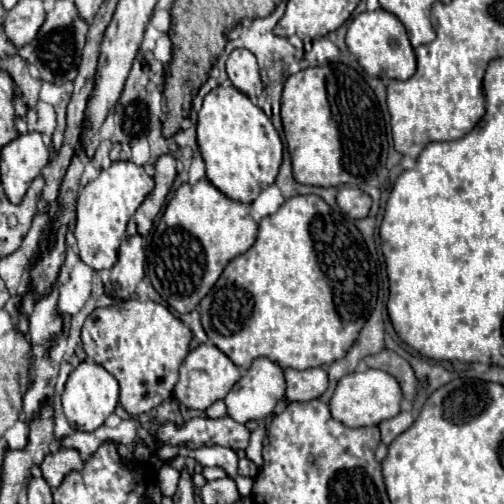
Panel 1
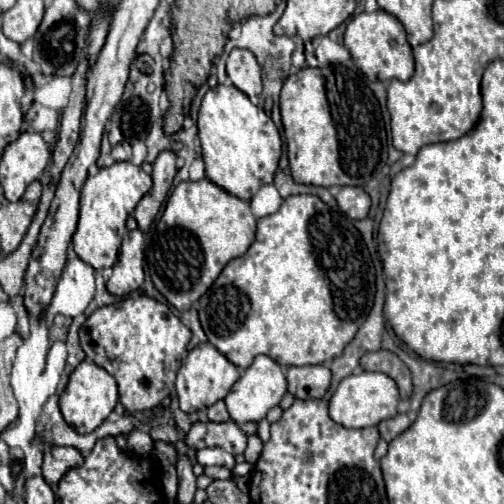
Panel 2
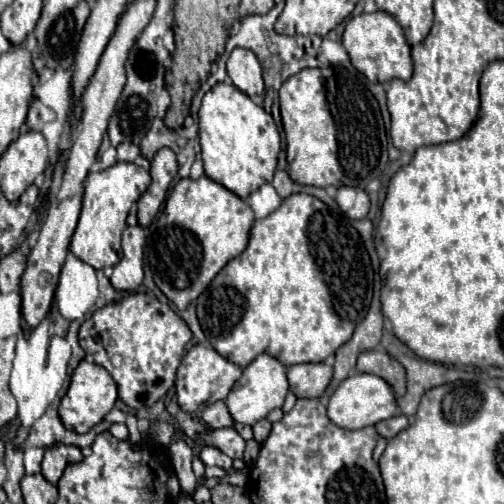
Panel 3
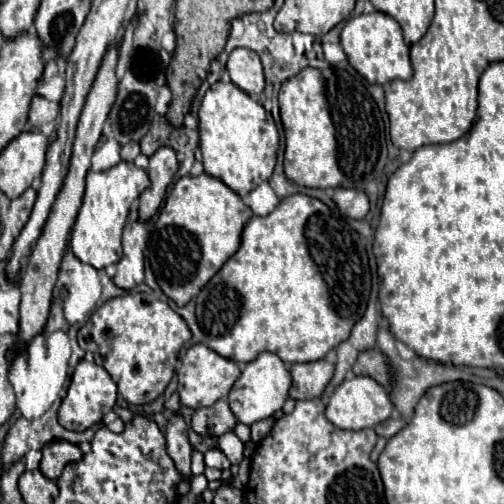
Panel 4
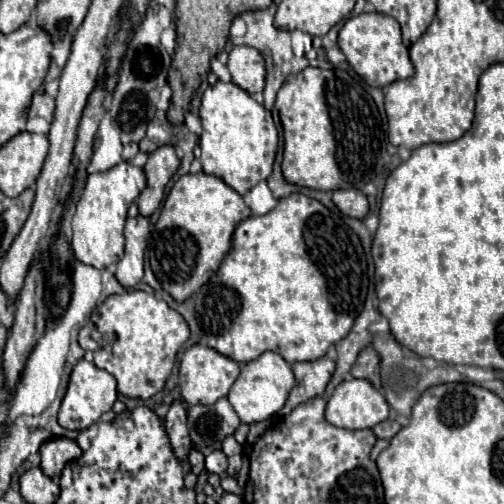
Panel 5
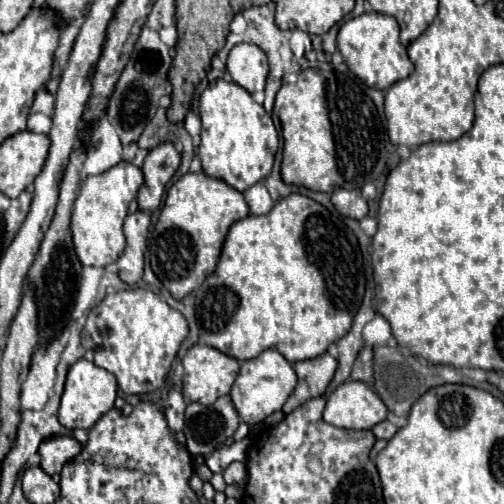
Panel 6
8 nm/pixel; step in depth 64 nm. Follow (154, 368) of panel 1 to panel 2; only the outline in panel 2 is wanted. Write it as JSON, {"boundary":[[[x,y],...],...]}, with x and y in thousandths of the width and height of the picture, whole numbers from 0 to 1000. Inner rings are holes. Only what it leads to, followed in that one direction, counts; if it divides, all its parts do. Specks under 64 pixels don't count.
{"boundary":[[[278,583],[250,587],[246,595],[238,595],[238,603],[218,603],[187,615],[159,651],[159,687],[183,718],[202,726],[230,750],[238,798],[246,802],[246,810],[254,817],[282,817],[313,806],[325,790],[341,782],[349,738],[357,730],[357,718],[373,702],[369,687],[377,679],[377,667],[381,659],[357,639],[353,627],[341,623],[341,615],[329,603],[317,603],[313,595]]]}

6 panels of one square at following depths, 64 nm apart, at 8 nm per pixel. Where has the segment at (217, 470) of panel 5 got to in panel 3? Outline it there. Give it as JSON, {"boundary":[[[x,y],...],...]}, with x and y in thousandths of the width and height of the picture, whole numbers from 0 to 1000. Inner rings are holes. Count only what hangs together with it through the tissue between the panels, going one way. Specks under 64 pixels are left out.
{"boundary":[[[409,885],[409,889],[397,897],[397,913],[401,913],[409,925],[437,925],[437,929],[444,929],[448,937],[460,929],[460,909],[452,909],[444,897],[437,897],[437,893],[425,889],[425,885]]]}

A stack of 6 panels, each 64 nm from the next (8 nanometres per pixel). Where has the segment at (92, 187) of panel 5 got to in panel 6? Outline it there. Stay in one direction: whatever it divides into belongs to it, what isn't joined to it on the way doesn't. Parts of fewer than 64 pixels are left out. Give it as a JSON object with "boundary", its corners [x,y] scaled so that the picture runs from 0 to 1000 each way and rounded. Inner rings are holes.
{"boundary":[[[238,321],[198,349],[175,349],[167,357],[143,417],[143,476],[163,524],[206,532],[234,516],[250,488],[242,444],[254,425],[254,405],[270,393],[282,365],[286,345],[262,321]]]}

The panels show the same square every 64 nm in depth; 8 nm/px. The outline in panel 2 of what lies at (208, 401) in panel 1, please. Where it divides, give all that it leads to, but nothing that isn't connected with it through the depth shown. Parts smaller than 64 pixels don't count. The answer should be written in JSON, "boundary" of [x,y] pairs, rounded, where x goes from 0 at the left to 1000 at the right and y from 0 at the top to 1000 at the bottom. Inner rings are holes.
{"boundary":[[[393,683],[361,714],[361,726],[349,746],[349,786],[353,786],[357,810],[365,817],[393,817],[393,813],[417,810],[425,798],[448,790],[448,782],[456,778],[460,762],[472,750],[476,750],[472,726],[464,726],[444,702],[421,690],[421,683]]]}

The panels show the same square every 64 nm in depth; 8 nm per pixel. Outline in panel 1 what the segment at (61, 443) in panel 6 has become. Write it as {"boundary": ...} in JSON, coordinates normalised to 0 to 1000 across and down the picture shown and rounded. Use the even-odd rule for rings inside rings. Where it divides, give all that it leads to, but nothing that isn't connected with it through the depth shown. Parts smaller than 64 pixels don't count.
{"boundary":[[[119,889],[111,897],[91,901],[87,917],[79,921],[79,933],[83,933],[87,952],[107,968],[127,952],[127,944],[135,937],[159,933],[163,925],[167,925],[167,917],[147,889]]]}

